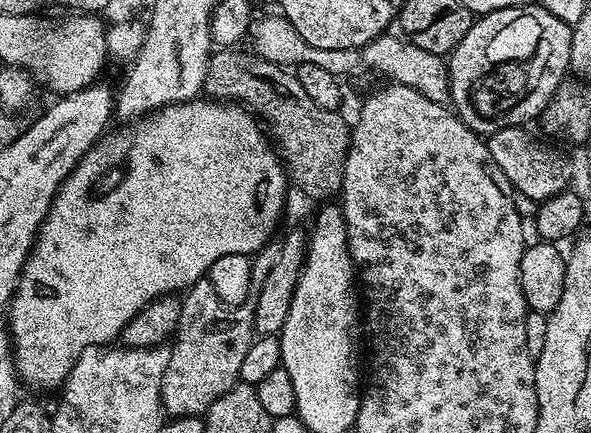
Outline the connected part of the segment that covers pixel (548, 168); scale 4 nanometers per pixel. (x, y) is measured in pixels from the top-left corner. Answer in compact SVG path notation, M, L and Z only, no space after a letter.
M508 126L496 130L485 143L490 155L510 181L513 190L537 203L544 202L569 188L572 169L560 153L534 139L524 127Z

